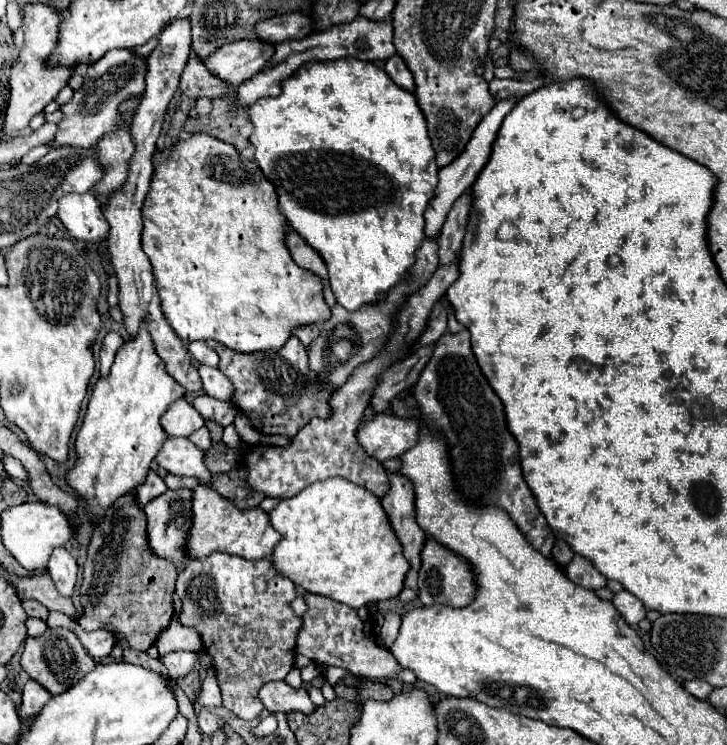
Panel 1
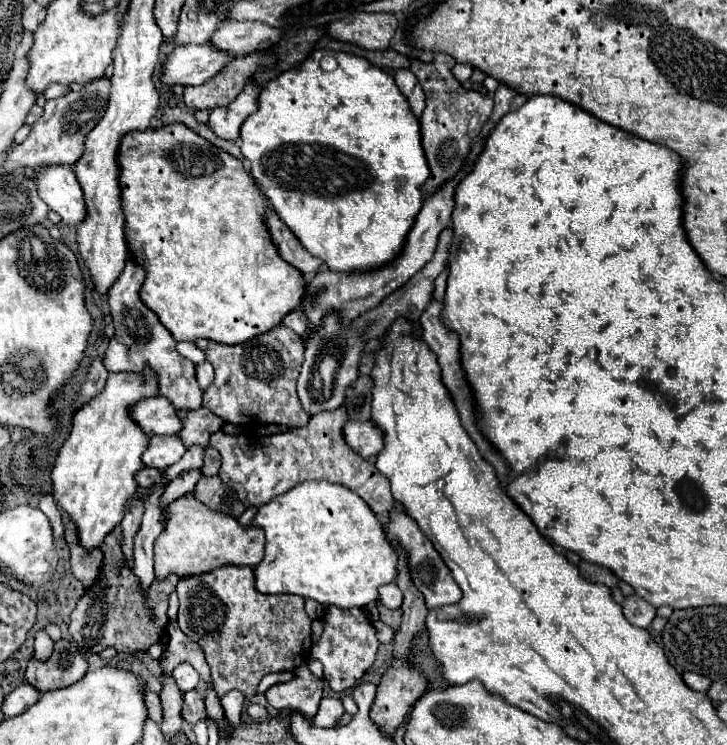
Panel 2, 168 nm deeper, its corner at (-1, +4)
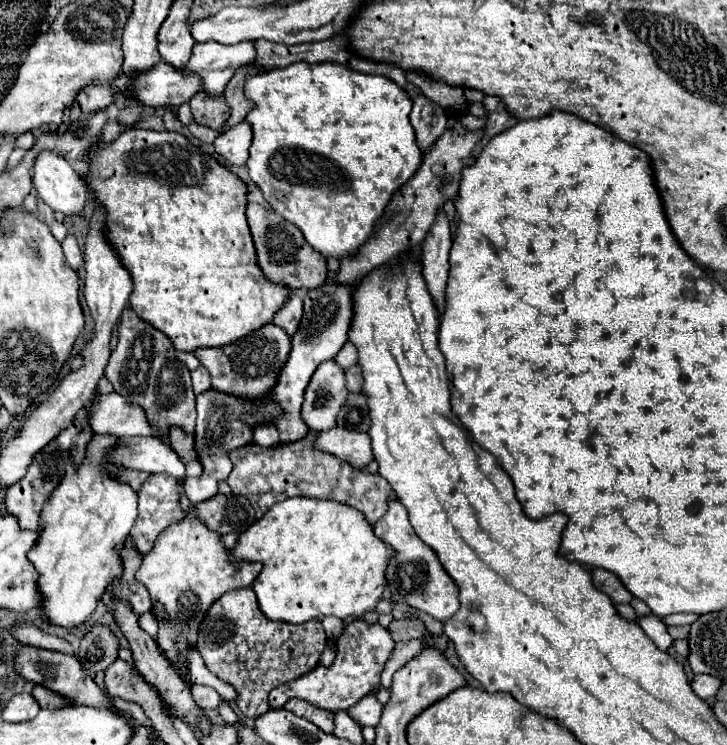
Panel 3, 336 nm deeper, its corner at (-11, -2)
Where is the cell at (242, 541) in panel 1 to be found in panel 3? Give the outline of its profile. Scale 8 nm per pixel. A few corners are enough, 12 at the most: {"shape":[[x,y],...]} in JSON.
{"shape":[[198,518],[166,528],[136,580],[156,644],[188,664],[208,608],[248,588],[260,564],[228,562]]}

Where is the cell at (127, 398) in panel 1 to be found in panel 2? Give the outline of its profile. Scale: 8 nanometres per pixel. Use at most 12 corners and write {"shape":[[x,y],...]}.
{"shape":[[154,370],[110,374],[74,414],[52,494],[86,548],[120,524],[150,436],[130,404]]}

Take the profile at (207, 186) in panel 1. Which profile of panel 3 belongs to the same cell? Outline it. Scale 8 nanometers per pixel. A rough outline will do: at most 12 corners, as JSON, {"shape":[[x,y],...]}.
{"shape":[[128,128],[86,184],[132,310],[176,350],[268,324],[246,184]]}

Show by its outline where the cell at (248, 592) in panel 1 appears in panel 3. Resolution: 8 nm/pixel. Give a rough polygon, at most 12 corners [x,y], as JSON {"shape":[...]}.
{"shape":[[252,588],[216,600],[198,632],[206,668],[250,718],[318,666],[320,620],[266,620]]}

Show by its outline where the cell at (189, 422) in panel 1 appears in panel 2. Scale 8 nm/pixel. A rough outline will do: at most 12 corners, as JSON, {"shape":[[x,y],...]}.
{"shape":[[162,396],[138,402],[132,418],[146,434],[182,430],[178,410]]}

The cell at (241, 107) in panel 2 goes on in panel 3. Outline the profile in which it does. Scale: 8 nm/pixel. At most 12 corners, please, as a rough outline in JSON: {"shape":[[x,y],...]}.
{"shape":[[248,122],[220,134],[214,148],[226,162],[246,166]]}

